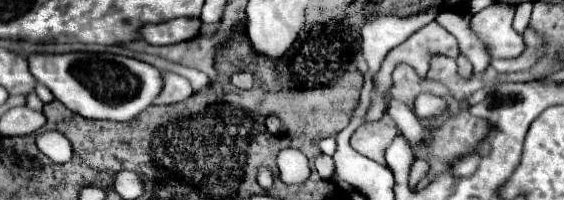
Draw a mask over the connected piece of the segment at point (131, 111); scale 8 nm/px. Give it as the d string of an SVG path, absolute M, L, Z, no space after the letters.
M66 52L66 54L30 54L30 72L48 86L66 108L92 120L126 122L146 110L162 90L160 70L136 58L96 52Z

